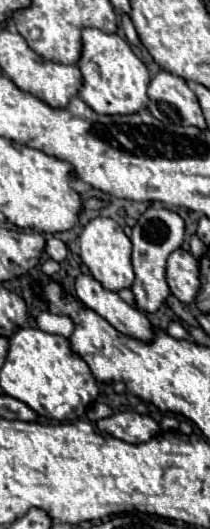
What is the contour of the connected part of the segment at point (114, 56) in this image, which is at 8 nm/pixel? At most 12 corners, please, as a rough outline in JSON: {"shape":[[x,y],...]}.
{"shape":[[82,29],[80,99],[102,115],[148,105],[150,75],[116,33]]}

